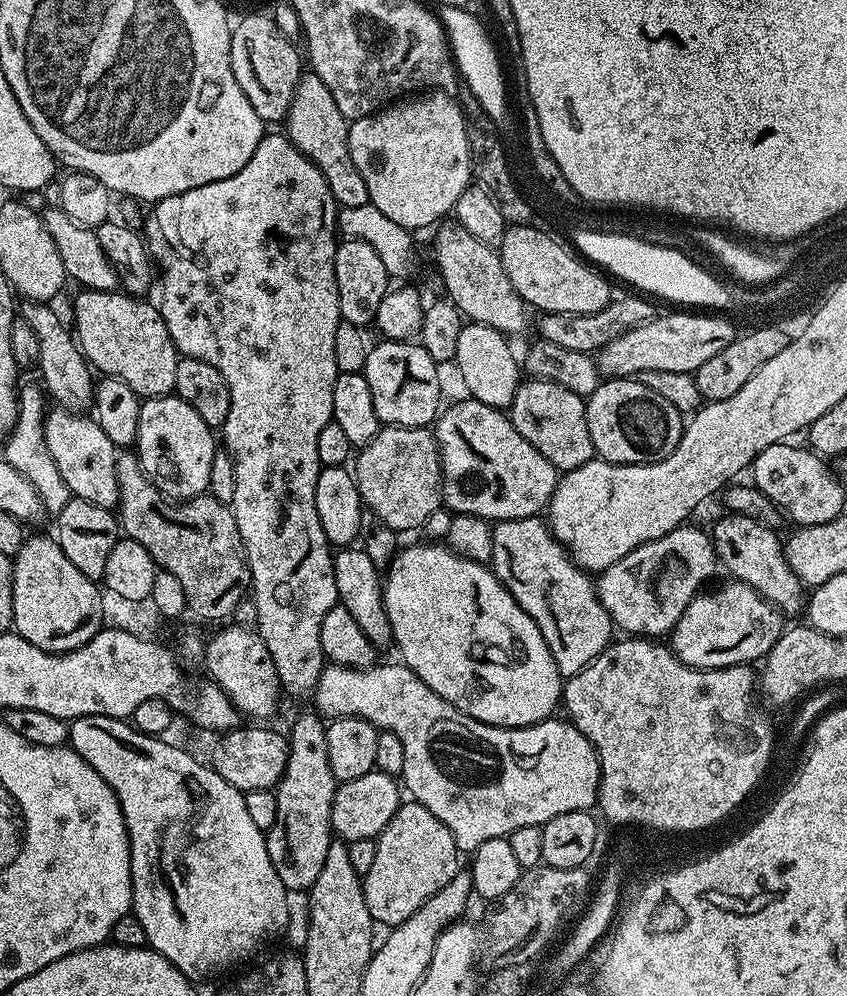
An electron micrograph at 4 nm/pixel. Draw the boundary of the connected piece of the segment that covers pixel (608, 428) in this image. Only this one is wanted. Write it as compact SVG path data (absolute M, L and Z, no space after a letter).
M639 378L605 379L587 397L584 409L586 422L590 426L590 442L594 442L596 456L611 464L656 464L678 447L680 436L684 432L682 413L650 386L644 385Z

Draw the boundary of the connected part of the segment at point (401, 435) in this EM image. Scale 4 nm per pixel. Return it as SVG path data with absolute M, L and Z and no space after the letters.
M381 427L380 433L365 448L359 449L355 464L354 475L360 499L368 510L377 515L381 523L392 528L397 534L408 532L411 528L423 529L430 514L441 507L440 447L436 445L435 435L428 428Z

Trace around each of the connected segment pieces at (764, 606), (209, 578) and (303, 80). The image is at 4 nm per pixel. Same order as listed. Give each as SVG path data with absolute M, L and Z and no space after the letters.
M729 579L727 583L718 585L713 592L704 590L697 594L690 602L690 606L686 606L686 610L682 610L682 618L678 618L678 622L672 627L670 647L676 653L676 657L690 667L729 668L735 664L752 664L763 661L786 627L785 617L780 609L758 595L753 588L746 586L740 580Z
M124 450L117 455L116 473L118 474L118 486L120 487L120 502L118 505L118 524L122 529L123 535L127 539L138 542L141 546L146 546L146 550L150 550L150 554L154 558L154 562L163 571L174 574L174 578L178 578L178 582L182 582L182 594L186 594L186 602L188 603L187 611L193 612L196 616L201 616L204 620L224 620L227 621L232 611L240 604L240 599L245 599L246 593L250 588L250 577L248 575L248 560L244 556L244 547L242 546L242 538L238 534L238 522L234 522L234 514L231 507L222 502L218 502L218 498L214 498L211 494L196 496L192 500L182 500L179 502L170 502L167 496L163 496L159 490L151 484L148 476L139 466L138 457L135 451Z
M308 70L303 73L294 90L294 98L288 107L286 117L286 135L289 140L302 150L322 170L330 190L334 194L340 208L362 206L368 203L366 182L358 174L348 149L348 125L342 110L338 110L338 102L334 102L334 94L330 94L330 86L318 78L318 74Z

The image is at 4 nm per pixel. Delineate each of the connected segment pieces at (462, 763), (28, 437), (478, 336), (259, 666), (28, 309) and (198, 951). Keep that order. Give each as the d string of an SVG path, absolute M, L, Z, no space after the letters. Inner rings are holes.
M377 662L371 668L347 668L341 664L329 663L325 667L324 673L318 678L318 686L314 697L315 711L324 718L361 716L364 720L370 721L375 728L380 729L381 732L398 734L398 738L402 741L402 746L406 749L406 766L402 773L402 784L407 795L409 792L412 795L409 797L415 803L426 806L426 810L430 810L430 814L434 814L434 818L438 818L438 822L442 822L442 826L446 826L446 830L450 830L456 847L461 853L471 854L475 852L478 846L482 846L482 842L486 842L490 838L498 838L499 836L507 838L519 827L543 826L546 822L550 822L550 818L558 818L558 814L587 812L597 803L600 764L596 747L567 719L556 720L557 718L549 718L537 724L522 726L521 728L499 728L498 726L483 724L466 714L462 714L450 702L446 702L441 696L434 694L434 690L430 690L430 686L426 686L426 682L422 682L422 678L418 678L418 674L414 674L414 670L410 670L404 663L395 663L383 664L383 662Z
M37 384L24 385L19 389L17 397L17 412L15 426L7 435L6 448L2 452L3 459L8 464L15 467L19 473L31 482L39 496L43 500L45 511L52 516L60 513L66 502L72 499L71 492L62 481L62 476L58 472L57 463L50 456L50 450L47 449L44 422L48 406L43 389Z
M465 323L462 334L458 334L458 350L454 361L454 368L460 371L460 380L464 383L464 388L471 399L482 402L491 408L501 410L511 409L514 402L514 394L522 382L522 364L512 353L512 348L508 345L509 337L505 333L494 330L485 324Z
M229 623L227 626L229 628L224 628L221 630L221 632L216 632L213 634L212 637L207 637L205 646L204 646L204 654L202 657L202 664L205 664L206 667L208 667L207 675L210 677L211 683L216 684L223 690L224 693L227 694L227 696L230 698L230 702L235 705L237 709L245 716L257 716L257 721L264 722L267 720L264 720L267 718L267 716L272 716L276 712L276 707L280 704L280 696L282 697L282 689L280 687L280 679L278 678L278 670L274 666L274 658L270 658L270 650L266 650L266 642L262 642L262 638L260 637L260 633L253 630L251 627L248 628L239 628L238 625Z
M24 300L19 305L19 315L30 322L30 327L34 334L38 334L38 373L44 379L43 387L47 395L52 396L57 405L62 408L68 408L71 412L80 412L88 410L94 404L94 377L93 369L90 367L88 359L80 351L77 337L73 329L64 325L64 320L58 313L52 309L53 305L48 302L38 300ZM52 395L52 396L51 396Z
M83 716L70 724L70 744L82 759L94 766L98 774L116 792L120 809L126 822L128 841L130 842L130 870L132 871L132 910L131 915L142 922L142 930L146 930L147 947L168 959L183 976L197 978L208 976L219 968L228 968L239 960L247 958L251 952L256 952L271 936L276 936L288 924L288 896L289 889L284 887L282 878L278 878L278 870L270 862L266 834L254 826L250 818L250 810L246 810L244 793L239 792L226 778L222 778L207 763L195 760L184 748L176 744L167 744L167 739L158 736L147 736L132 727L127 719L119 720L109 716Z

